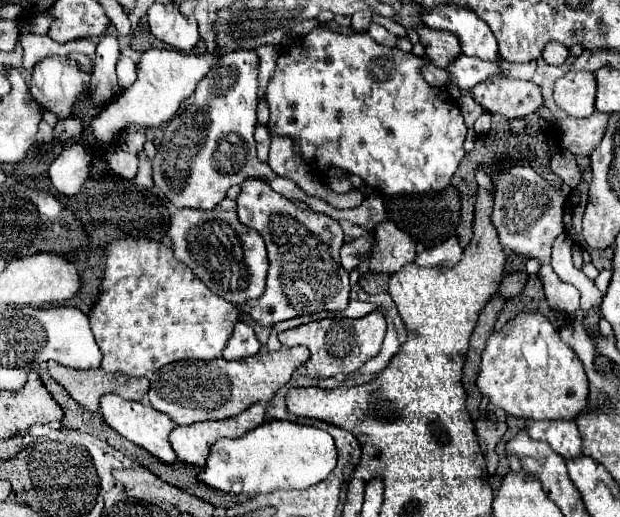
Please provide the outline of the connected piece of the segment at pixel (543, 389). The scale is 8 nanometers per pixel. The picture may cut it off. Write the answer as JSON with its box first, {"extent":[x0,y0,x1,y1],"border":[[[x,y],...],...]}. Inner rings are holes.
{"extent":[477,313,589,419],"border":[[[523,313],[509,321],[501,333],[493,333],[487,339],[487,347],[481,355],[481,371],[477,387],[489,401],[505,409],[513,417],[523,419],[575,419],[587,407],[589,381],[575,353],[561,341],[559,331],[541,313]]]}

